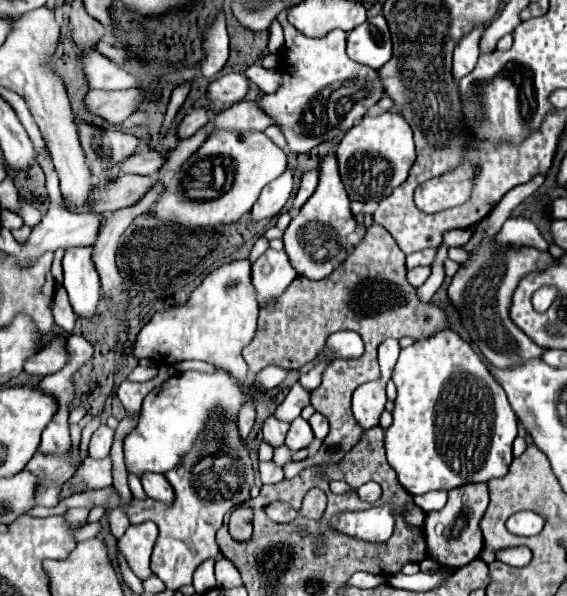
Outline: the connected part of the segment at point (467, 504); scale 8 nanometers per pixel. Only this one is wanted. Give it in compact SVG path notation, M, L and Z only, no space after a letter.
M464 484L448 492L448 502L442 510L428 512L424 520L424 536L430 548L430 558L440 560L442 566L462 568L478 558L482 552L484 540L480 532L480 520L488 508L488 484Z

